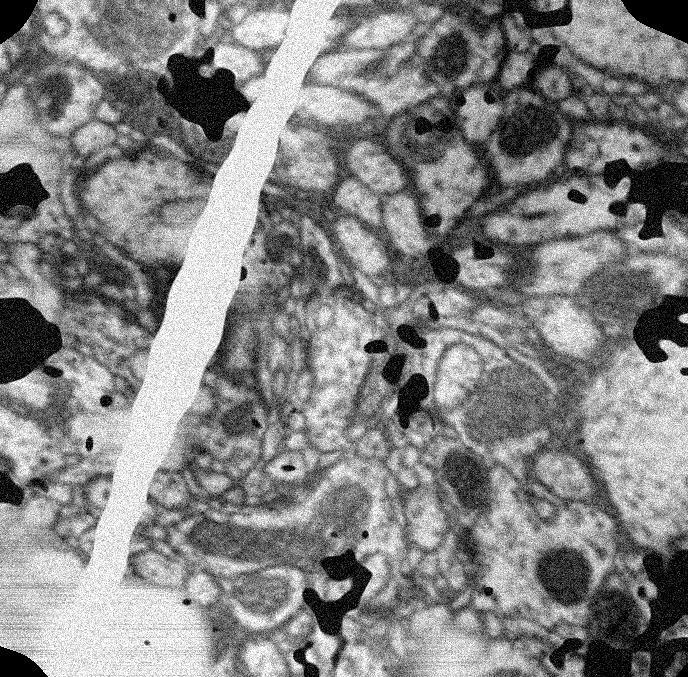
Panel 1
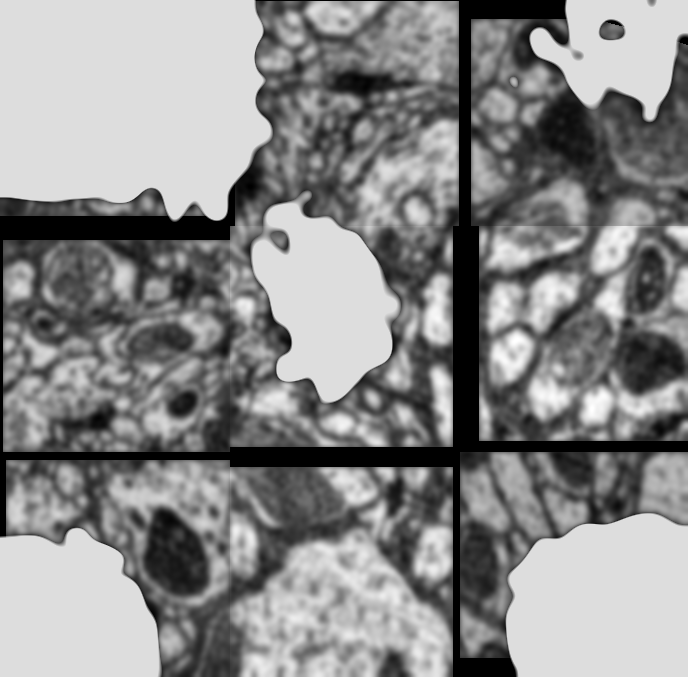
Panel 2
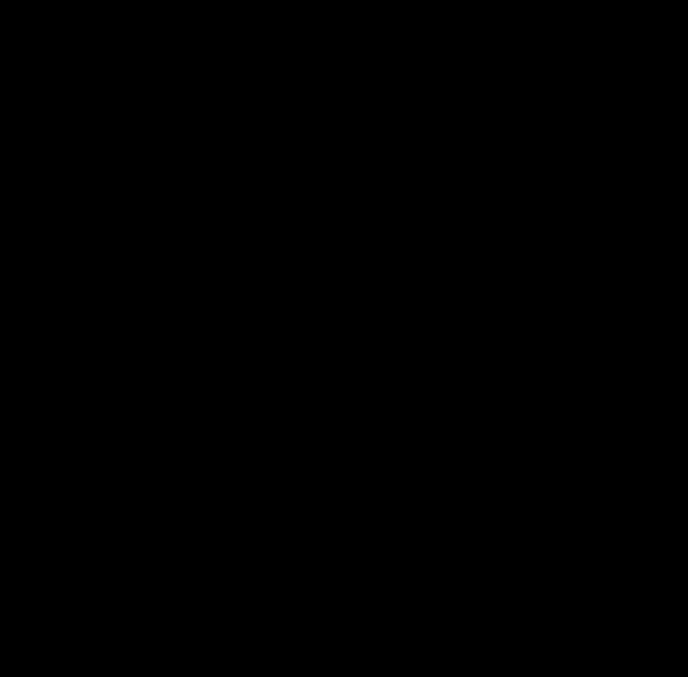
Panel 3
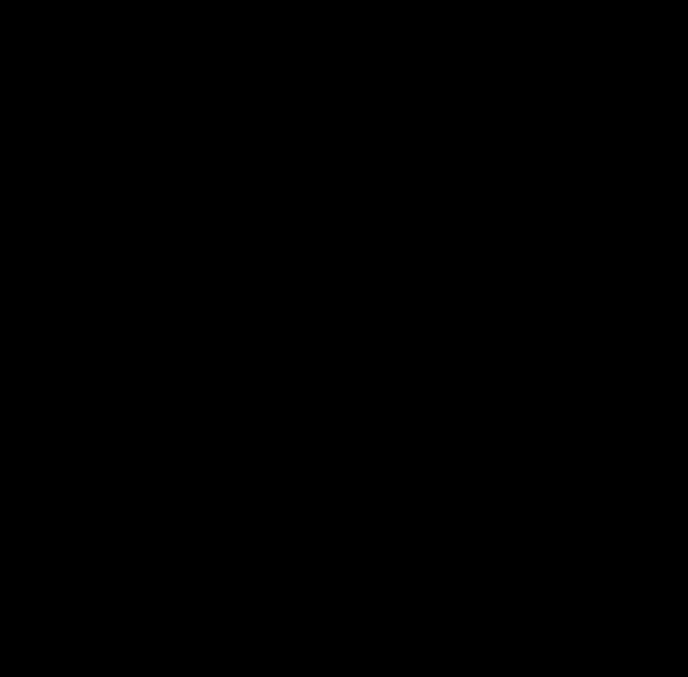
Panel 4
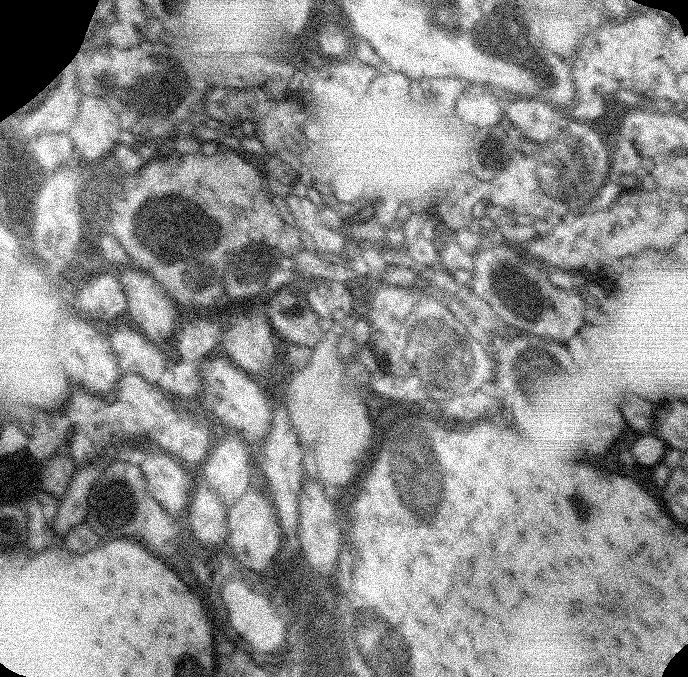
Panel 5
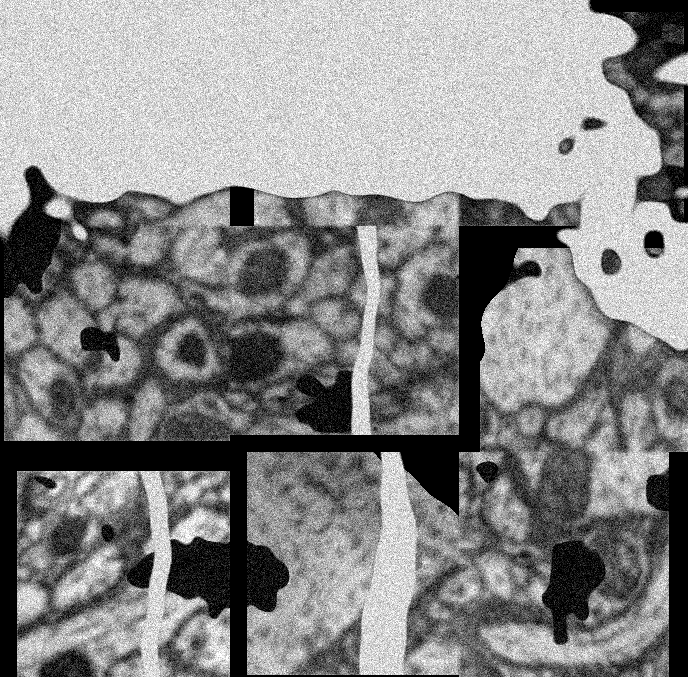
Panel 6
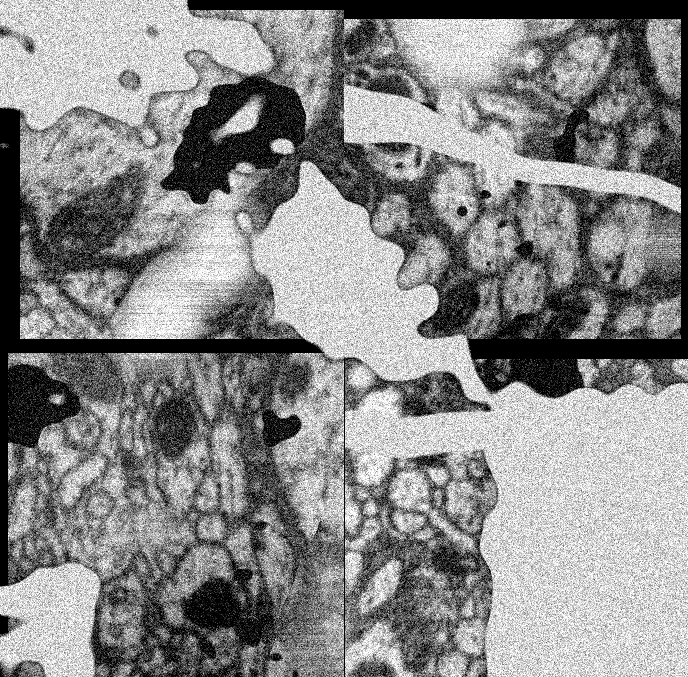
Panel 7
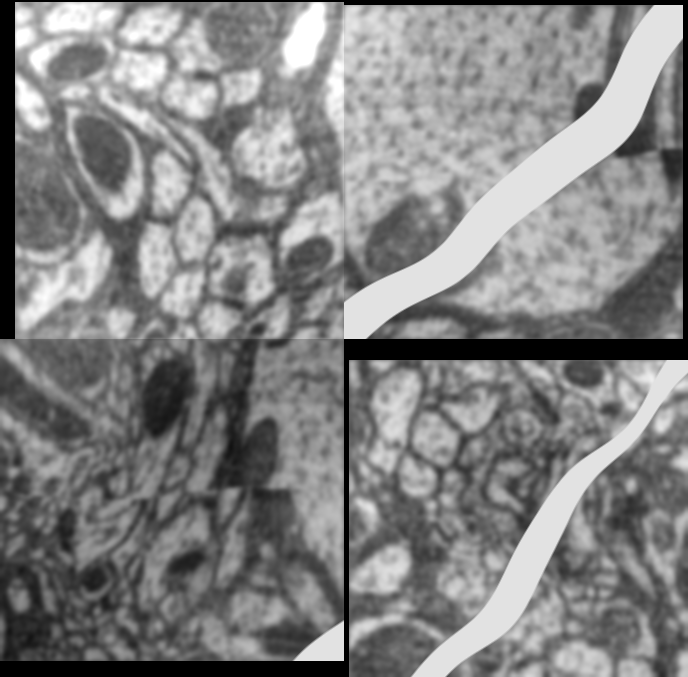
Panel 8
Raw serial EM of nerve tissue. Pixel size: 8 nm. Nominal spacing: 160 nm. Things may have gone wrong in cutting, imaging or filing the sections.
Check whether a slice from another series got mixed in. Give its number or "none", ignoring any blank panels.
none

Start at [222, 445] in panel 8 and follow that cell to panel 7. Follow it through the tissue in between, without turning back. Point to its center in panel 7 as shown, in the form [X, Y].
[228, 468]

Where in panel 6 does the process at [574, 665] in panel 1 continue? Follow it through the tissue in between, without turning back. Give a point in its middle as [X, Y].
[430, 292]

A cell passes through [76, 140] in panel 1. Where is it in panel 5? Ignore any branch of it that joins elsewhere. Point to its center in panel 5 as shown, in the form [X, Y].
[94, 132]

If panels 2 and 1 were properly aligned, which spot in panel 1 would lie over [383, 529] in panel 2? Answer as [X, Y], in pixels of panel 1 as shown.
[503, 356]

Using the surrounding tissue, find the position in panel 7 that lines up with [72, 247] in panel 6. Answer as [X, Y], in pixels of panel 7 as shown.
[524, 107]

